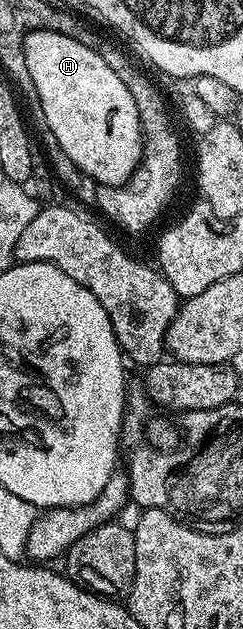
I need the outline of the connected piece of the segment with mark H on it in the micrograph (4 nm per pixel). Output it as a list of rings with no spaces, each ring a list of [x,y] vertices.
[[[32,30],[25,35],[25,59],[29,81],[32,89],[37,89],[37,102],[45,117],[43,125],[55,132],[59,148],[63,148],[75,165],[98,184],[124,186],[141,162],[143,135],[139,108],[135,108],[135,96],[131,96],[129,86],[119,80],[115,68],[111,68],[111,64],[107,64],[107,60],[103,60],[94,47],[79,44],[79,40],[54,30]]]

